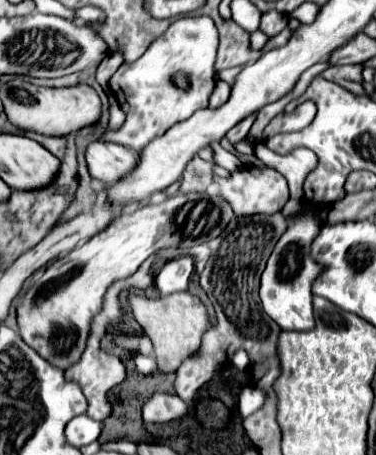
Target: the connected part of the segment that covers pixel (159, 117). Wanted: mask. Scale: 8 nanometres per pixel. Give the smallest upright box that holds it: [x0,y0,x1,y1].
[103,17,217,151]

